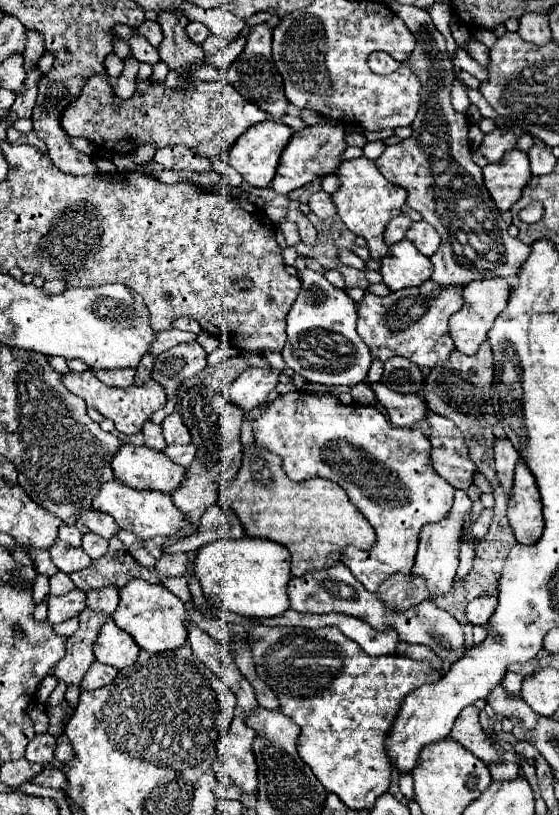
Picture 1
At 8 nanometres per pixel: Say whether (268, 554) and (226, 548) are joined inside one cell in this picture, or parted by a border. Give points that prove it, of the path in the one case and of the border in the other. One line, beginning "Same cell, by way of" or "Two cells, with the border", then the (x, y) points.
Same cell, by way of (253, 552)

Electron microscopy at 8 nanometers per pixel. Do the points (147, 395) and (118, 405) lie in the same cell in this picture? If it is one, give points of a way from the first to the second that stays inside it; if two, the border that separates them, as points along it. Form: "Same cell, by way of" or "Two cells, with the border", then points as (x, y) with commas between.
Same cell, by way of (127, 399), (123, 404)

